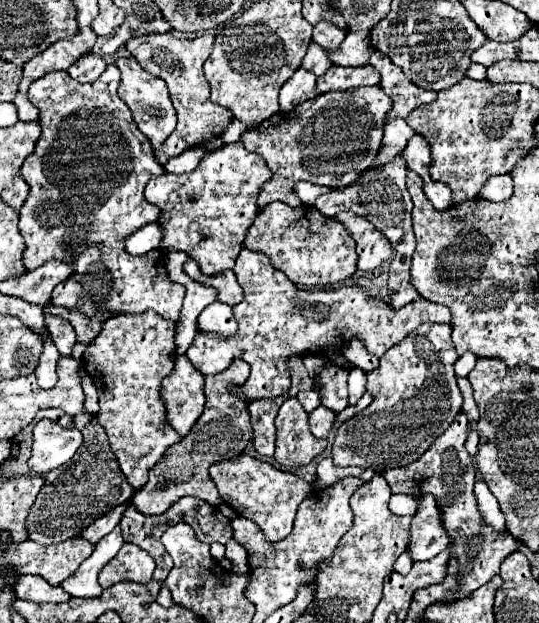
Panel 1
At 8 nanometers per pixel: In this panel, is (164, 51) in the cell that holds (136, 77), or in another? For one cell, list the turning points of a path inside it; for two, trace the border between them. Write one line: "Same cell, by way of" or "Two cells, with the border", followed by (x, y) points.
Two cells, with the border (131, 57), (146, 72), (159, 77), (159, 79), (162, 79), (167, 84), (172, 104), (176, 109), (176, 115)

